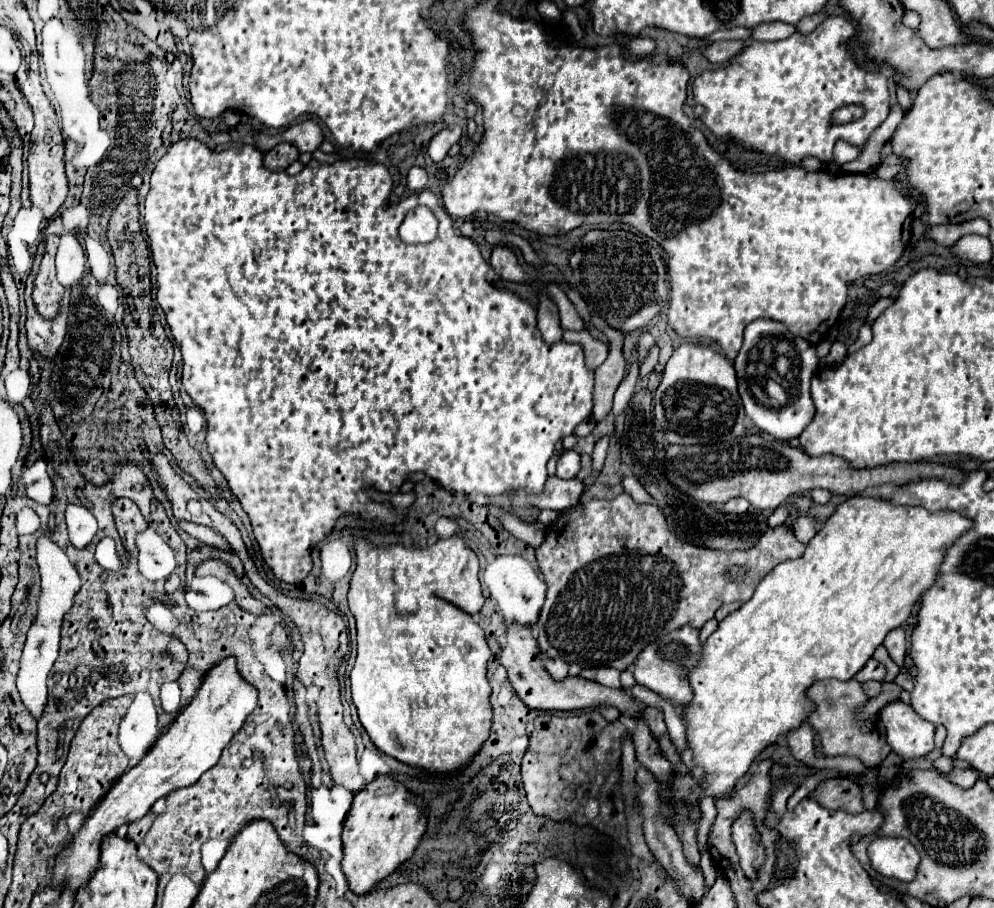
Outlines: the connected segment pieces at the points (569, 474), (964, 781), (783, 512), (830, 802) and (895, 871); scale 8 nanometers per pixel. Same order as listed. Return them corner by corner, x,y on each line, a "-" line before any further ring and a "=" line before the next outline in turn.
576,450
564,452
560,456
560,460
558,460
556,476
558,478
564,478
564,480
570,480
570,478
576,478
578,472
580,472
580,454
=
956,768
956,770
952,770
952,772
948,774
948,780
950,780
952,784
958,784
958,786
968,788
968,786
972,786
972,784
978,780
978,772
972,770
972,768
968,768
968,770
=
780,506
776,512
772,512
772,516
768,516
768,526
770,526
770,528
782,526
784,520
788,518
788,508
790,508
790,506
=
848,778
826,780
812,792
812,796
822,806
832,810
844,810
850,814
858,814
866,810
862,802
862,788
=
876,836
870,842
870,864
876,872
898,878
898,880
912,880
916,876
916,868
920,856
916,848
904,838
890,838
890,836

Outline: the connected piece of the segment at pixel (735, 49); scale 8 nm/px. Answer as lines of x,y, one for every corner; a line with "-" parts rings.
728,40
728,42
714,42
710,46
704,48
704,56
714,62
714,64
722,64
732,60
742,48
744,48
744,40

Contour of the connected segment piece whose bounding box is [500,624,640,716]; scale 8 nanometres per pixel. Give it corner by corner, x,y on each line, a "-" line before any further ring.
512,624
506,630
506,648
500,654
500,664
508,672
508,680
512,688
516,690
518,698
536,710
578,710
578,708
592,708
598,704
610,704
616,706
618,710
628,712
630,716
638,716
640,706
636,698
626,694
622,688
614,690
608,686
602,686
594,680
584,680
584,678
566,678
566,680
552,680
538,656
538,646
536,638
532,634
532,628
520,628
518,624

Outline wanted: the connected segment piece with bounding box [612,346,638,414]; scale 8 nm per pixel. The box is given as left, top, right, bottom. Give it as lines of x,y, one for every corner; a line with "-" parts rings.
638,346
632,348
630,372
628,372
628,376
624,378
624,382
618,386
618,390
616,390
616,394
614,394
614,408
612,408
614,414
620,414
620,412
628,406
628,402
630,402
630,398
632,398
632,394
634,394
636,380
638,380

